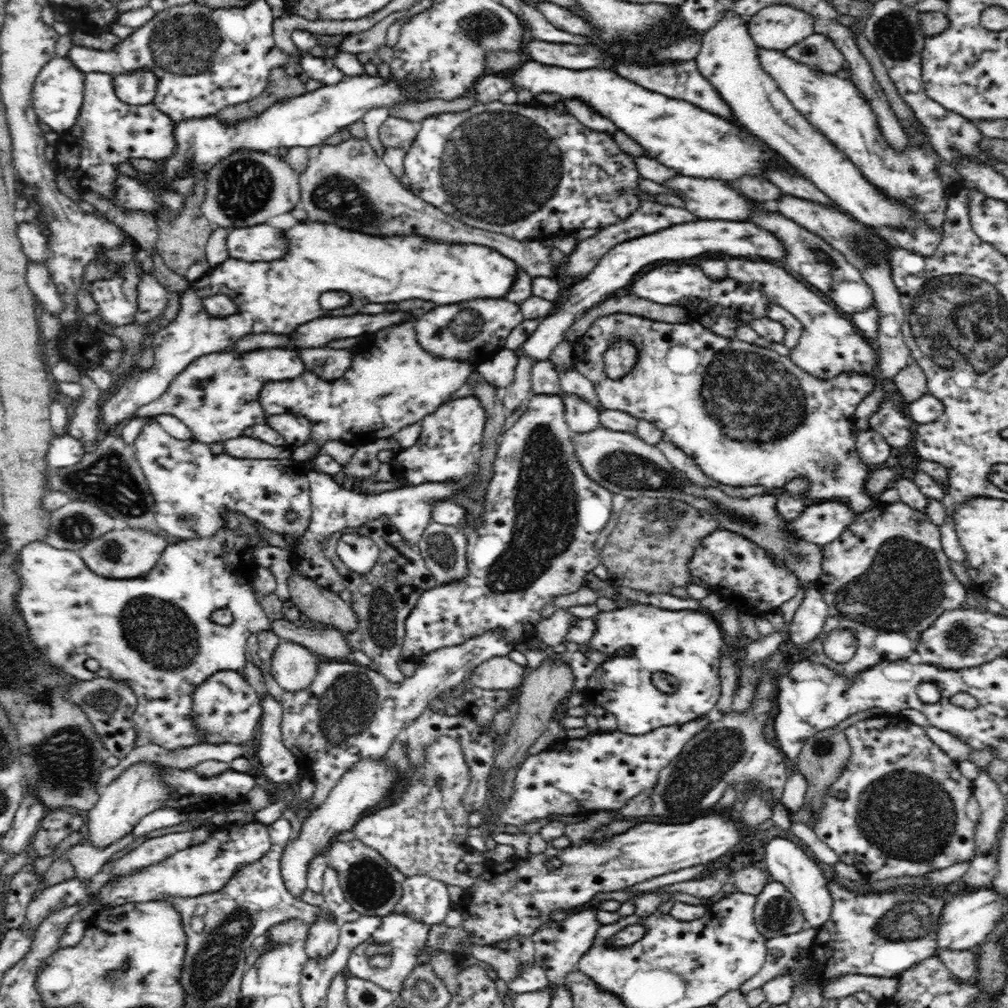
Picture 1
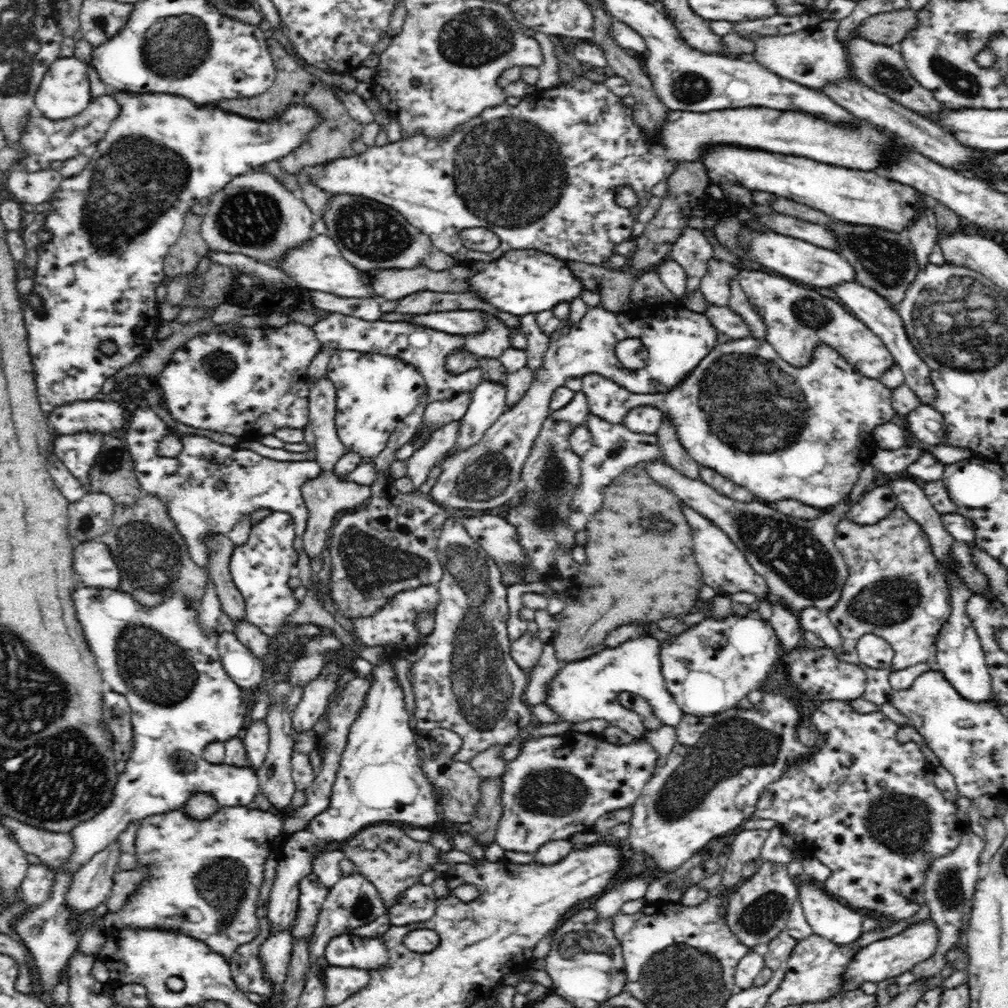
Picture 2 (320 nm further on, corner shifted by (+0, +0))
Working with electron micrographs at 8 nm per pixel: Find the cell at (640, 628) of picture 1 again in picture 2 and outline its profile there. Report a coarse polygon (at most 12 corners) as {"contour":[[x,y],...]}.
{"contour":[[634,637],[560,661],[542,703],[558,720],[604,719],[641,738],[621,705],[646,698],[660,724],[681,711],[664,683],[661,642]]}

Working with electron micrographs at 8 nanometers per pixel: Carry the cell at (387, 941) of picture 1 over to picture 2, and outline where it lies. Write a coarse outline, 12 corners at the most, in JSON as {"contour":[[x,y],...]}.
{"contour":[[382,937],[332,938],[323,965],[372,970],[388,962]]}

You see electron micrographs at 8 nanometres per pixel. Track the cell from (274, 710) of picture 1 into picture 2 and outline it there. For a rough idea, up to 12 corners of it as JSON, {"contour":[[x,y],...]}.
{"contour":[[233,633],[217,634],[226,674],[241,688],[258,689],[262,661]]}

